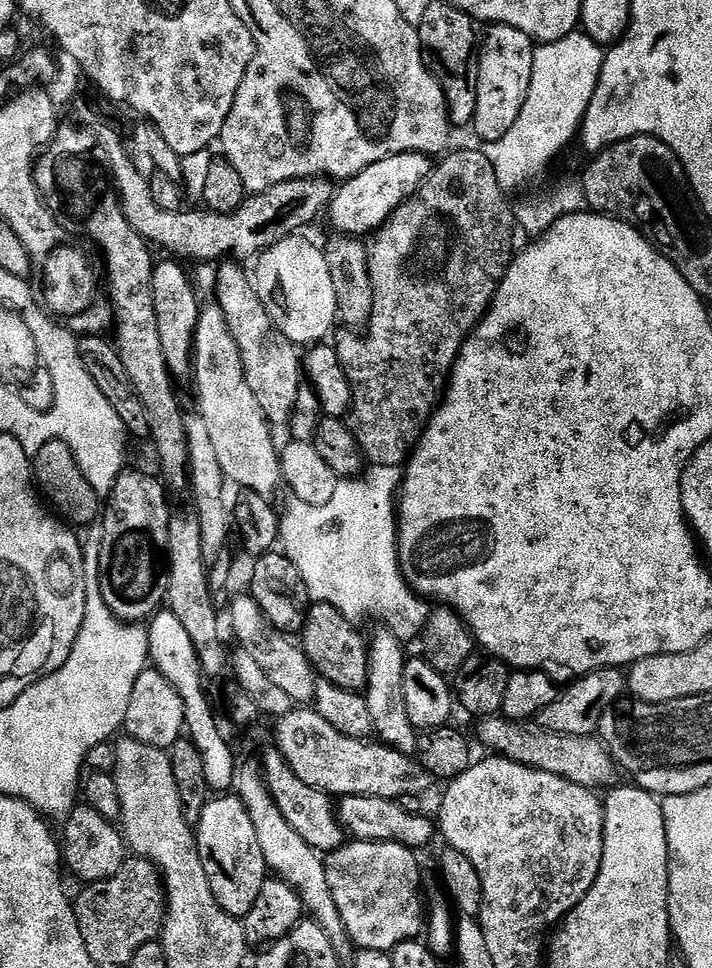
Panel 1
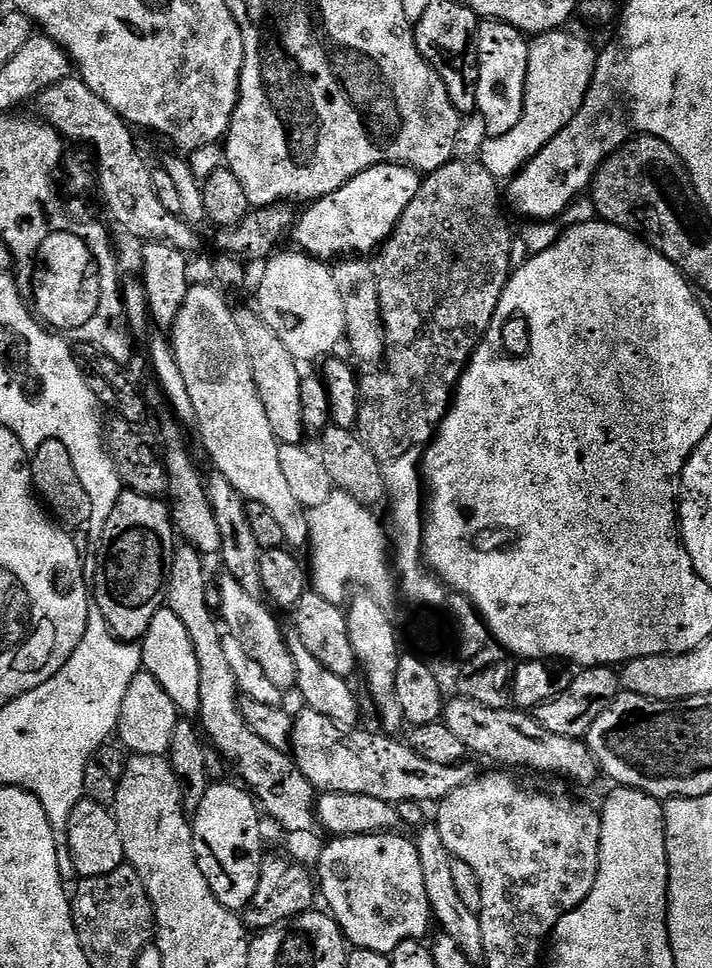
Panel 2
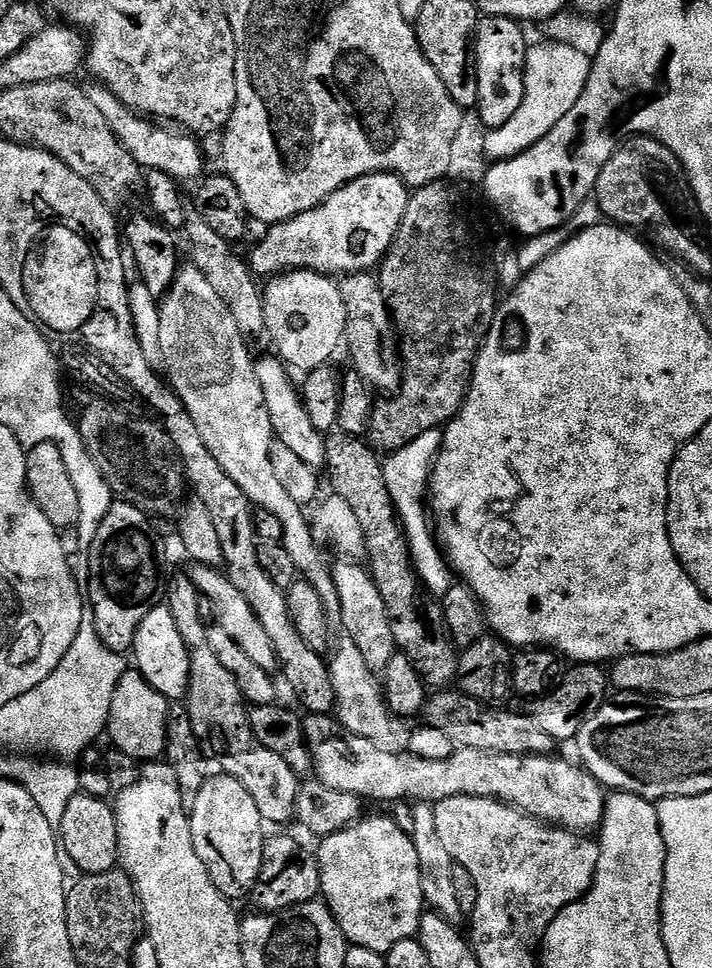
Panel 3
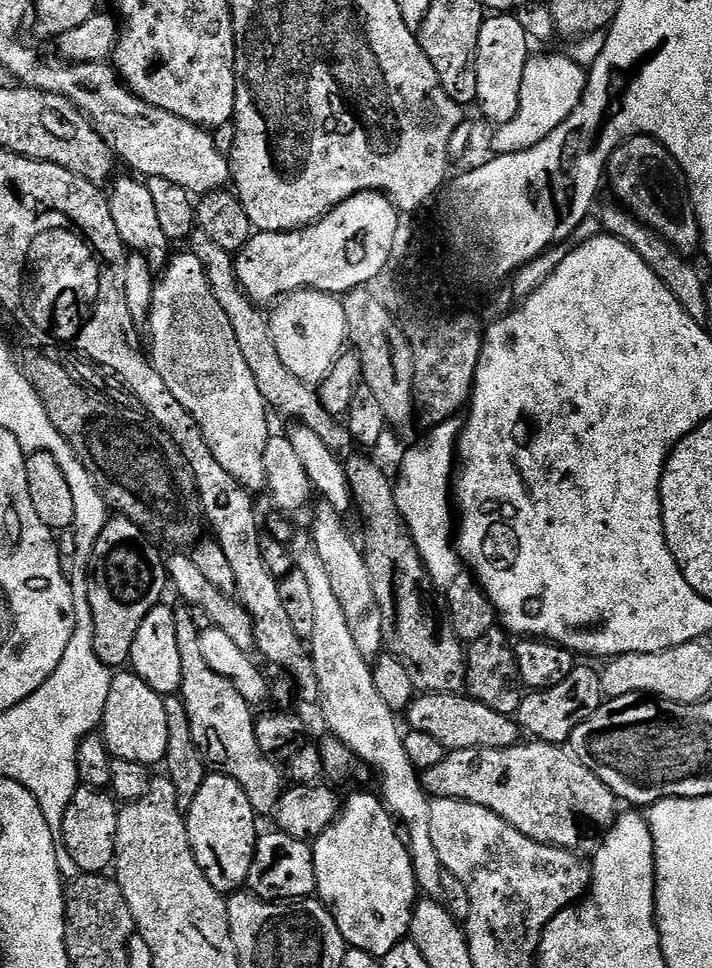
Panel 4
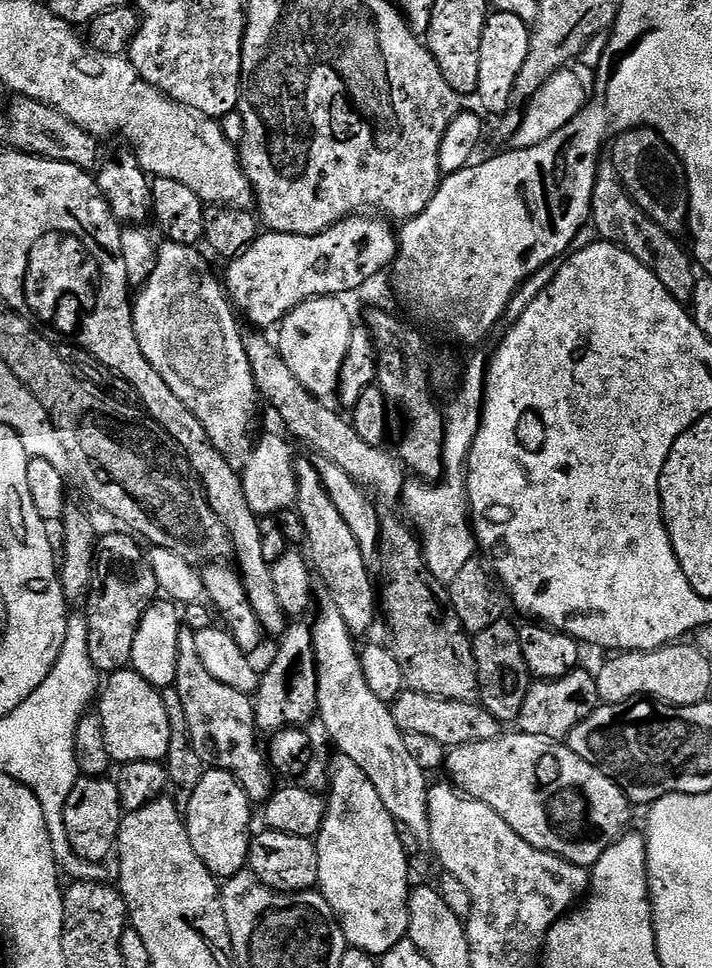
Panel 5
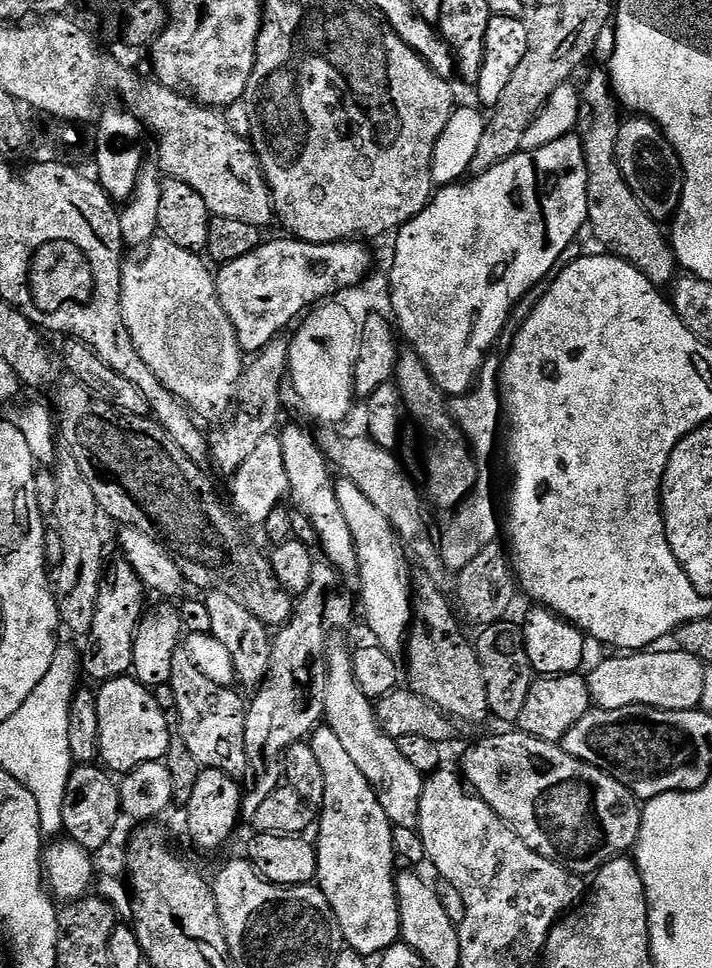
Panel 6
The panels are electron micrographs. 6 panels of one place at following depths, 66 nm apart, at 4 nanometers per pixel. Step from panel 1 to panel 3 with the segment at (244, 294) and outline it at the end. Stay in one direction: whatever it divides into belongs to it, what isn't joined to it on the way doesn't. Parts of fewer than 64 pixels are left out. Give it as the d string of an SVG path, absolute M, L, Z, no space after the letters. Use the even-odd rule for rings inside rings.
M275 355L272 356L264 356L261 360L259 357L255 361L256 377L262 386L262 394L266 398L266 410L270 414L272 435L278 443L290 449L296 457L302 458L306 466L317 470L323 469L327 465L325 433L319 432L310 420L301 389L297 385L292 385L293 373L288 365Z

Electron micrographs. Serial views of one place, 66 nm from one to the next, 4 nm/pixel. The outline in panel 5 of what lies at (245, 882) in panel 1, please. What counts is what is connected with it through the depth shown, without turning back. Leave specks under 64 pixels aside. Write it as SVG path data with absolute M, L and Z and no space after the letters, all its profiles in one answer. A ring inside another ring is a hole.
M208 768L187 800L184 817L194 852L217 879L236 876L247 865L252 837L250 824L254 808L244 788L228 771Z

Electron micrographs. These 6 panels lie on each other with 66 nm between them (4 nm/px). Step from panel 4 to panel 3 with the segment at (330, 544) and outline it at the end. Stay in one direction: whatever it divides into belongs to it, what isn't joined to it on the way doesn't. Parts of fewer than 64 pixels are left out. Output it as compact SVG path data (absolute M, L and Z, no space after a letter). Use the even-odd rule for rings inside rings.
M340 562L333 569L334 586L338 586L338 602L340 603L339 623L344 623L343 631L362 650L362 658L366 658L366 666L373 670L387 669L388 663L398 654L392 619L388 617L386 602L382 602L382 594L378 594L378 586L372 581L371 571L360 562Z

